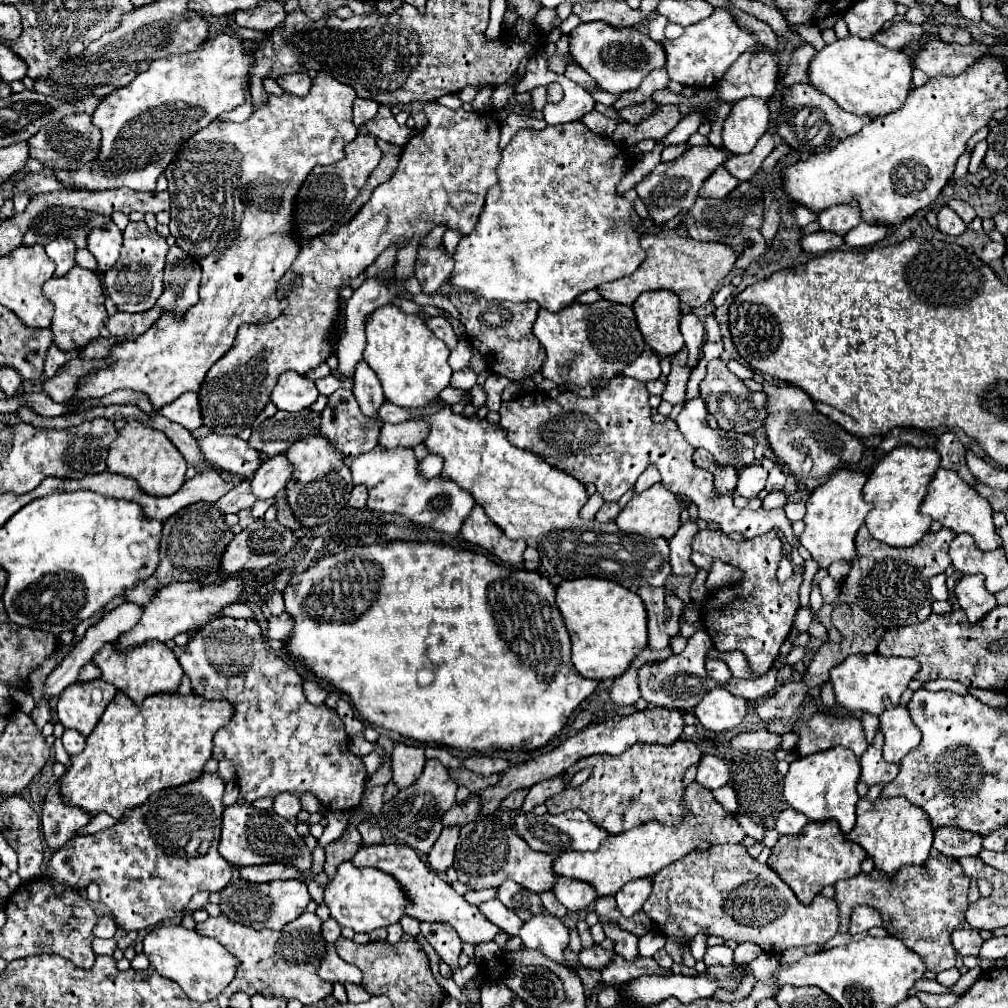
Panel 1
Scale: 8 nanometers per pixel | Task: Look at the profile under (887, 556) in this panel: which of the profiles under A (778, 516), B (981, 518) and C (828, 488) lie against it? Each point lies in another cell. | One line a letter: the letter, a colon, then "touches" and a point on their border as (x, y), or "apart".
A: apart
B: touches (950, 529)
C: touches (855, 544)

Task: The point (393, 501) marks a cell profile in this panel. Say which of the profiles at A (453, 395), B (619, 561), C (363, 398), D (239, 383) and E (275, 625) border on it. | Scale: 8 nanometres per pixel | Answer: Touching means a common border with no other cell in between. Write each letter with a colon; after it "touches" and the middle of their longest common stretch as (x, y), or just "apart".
A: apart
B: touches (459, 487)
C: apart
D: apart
E: apart

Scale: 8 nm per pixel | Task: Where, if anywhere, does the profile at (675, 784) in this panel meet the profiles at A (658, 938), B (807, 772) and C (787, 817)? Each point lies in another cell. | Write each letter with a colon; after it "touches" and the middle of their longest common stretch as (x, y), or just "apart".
A: apart
B: apart
C: apart

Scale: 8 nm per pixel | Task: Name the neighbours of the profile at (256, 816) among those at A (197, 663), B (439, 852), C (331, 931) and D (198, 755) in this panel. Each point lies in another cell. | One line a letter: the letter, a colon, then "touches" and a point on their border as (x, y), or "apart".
A: touches (246, 801)
B: apart
C: apart
D: apart

